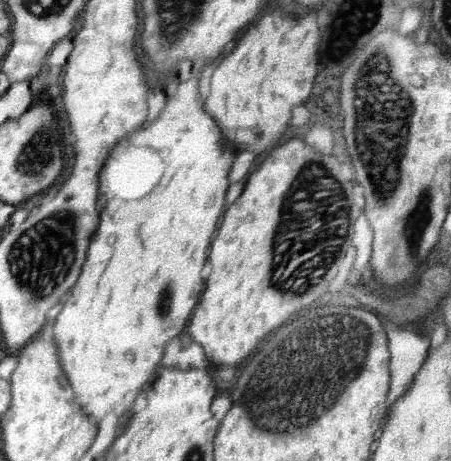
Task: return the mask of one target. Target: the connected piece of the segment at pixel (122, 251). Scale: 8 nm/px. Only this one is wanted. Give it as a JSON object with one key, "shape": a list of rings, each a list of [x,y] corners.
{"shape":[[[189,77],[188,80],[183,80],[181,83],[178,83],[176,87],[176,94],[174,96],[167,96],[165,102],[165,108],[161,110],[159,116],[153,120],[153,122],[149,122],[149,126],[143,125],[143,127],[139,128],[139,130],[135,130],[135,132],[131,132],[125,136],[125,138],[121,138],[121,141],[117,143],[117,147],[113,147],[113,153],[109,152],[109,157],[105,160],[105,164],[103,164],[103,168],[101,168],[101,173],[99,173],[99,191],[97,199],[97,206],[100,210],[100,220],[99,225],[97,226],[97,231],[93,235],[93,239],[91,239],[91,243],[89,243],[89,249],[87,249],[87,261],[83,263],[83,271],[81,271],[81,275],[79,275],[79,279],[77,279],[77,283],[73,285],[73,289],[71,289],[71,293],[67,295],[67,300],[64,304],[61,312],[55,317],[54,327],[53,327],[53,340],[57,342],[57,354],[59,354],[59,363],[61,364],[61,368],[65,374],[67,374],[67,378],[69,384],[71,384],[71,388],[75,393],[76,400],[81,405],[81,408],[85,411],[86,415],[91,418],[91,422],[97,425],[97,429],[99,429],[99,423],[105,417],[105,415],[111,411],[115,411],[115,416],[121,417],[125,412],[127,412],[128,408],[131,409],[133,407],[133,403],[136,397],[139,394],[141,389],[145,389],[145,387],[149,387],[151,383],[155,381],[157,377],[157,368],[159,368],[161,355],[165,353],[165,343],[169,342],[171,338],[175,338],[179,335],[184,335],[184,329],[187,329],[188,322],[190,321],[190,317],[193,313],[193,307],[195,307],[199,300],[201,299],[201,294],[204,290],[204,279],[202,277],[202,269],[205,265],[205,261],[207,261],[207,257],[205,255],[205,251],[207,251],[207,247],[209,247],[211,241],[210,237],[213,235],[213,231],[217,229],[219,219],[221,218],[221,213],[223,213],[223,209],[225,209],[225,197],[227,197],[227,191],[229,187],[229,169],[231,169],[231,163],[235,161],[235,158],[238,156],[237,146],[229,142],[229,140],[225,140],[223,138],[223,132],[221,132],[221,127],[217,124],[217,120],[213,118],[213,116],[209,115],[204,110],[204,105],[201,103],[201,96],[199,96],[199,88],[197,85],[198,80]]]}

